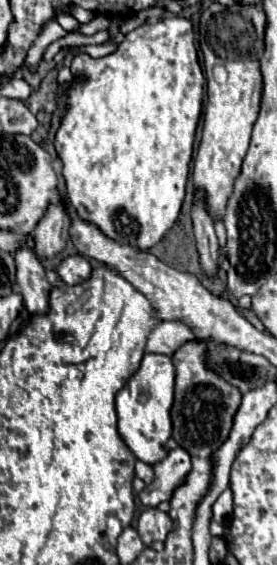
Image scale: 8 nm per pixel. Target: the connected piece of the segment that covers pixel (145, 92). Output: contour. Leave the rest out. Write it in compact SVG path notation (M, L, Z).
M171 17L171 19L161 19L157 23L145 23L133 31L129 31L123 39L123 43L117 45L117 49L105 57L91 57L87 53L77 53L71 61L71 73L79 77L75 85L71 85L65 91L67 97L67 113L61 117L61 125L55 133L55 151L63 163L63 179L67 187L67 197L77 215L85 221L95 223L107 237L113 237L113 241L121 243L131 243L135 249L147 251L151 249L175 223L183 197L185 197L185 183L189 175L189 161L193 153L193 141L195 141L195 129L199 123L201 115L201 103L203 103L203 85L205 77L197 59L197 49L195 49L195 37L193 37L193 27L191 21L183 17Z

